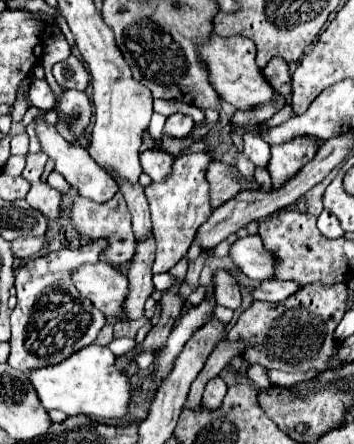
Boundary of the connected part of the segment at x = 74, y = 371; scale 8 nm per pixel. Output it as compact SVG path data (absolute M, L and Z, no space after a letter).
M89 345L89 347L83 347L81 351L73 353L69 359L65 359L65 363L59 363L57 367L43 367L41 371L29 373L29 379L31 379L45 409L61 409L67 415L81 415L83 413L93 419L121 419L127 415L135 387L131 385L129 375L115 367L115 359L117 357L111 353L109 347Z

